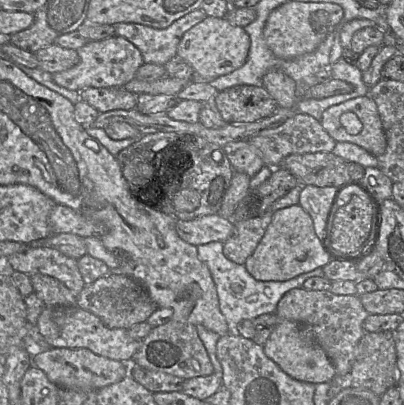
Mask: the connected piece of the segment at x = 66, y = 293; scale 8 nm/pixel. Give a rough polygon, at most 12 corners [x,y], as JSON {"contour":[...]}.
{"contour":[[30,276],[46,307],[76,306],[77,295],[61,281]]}

